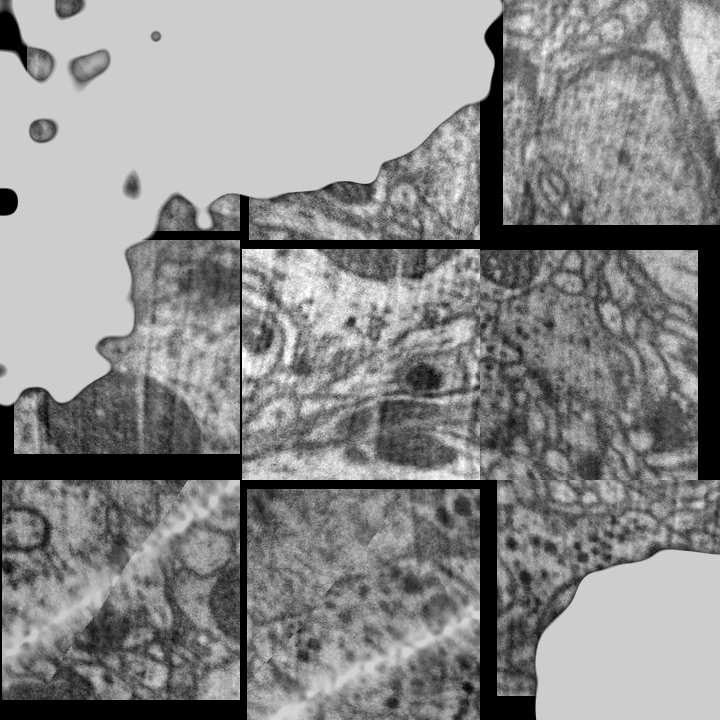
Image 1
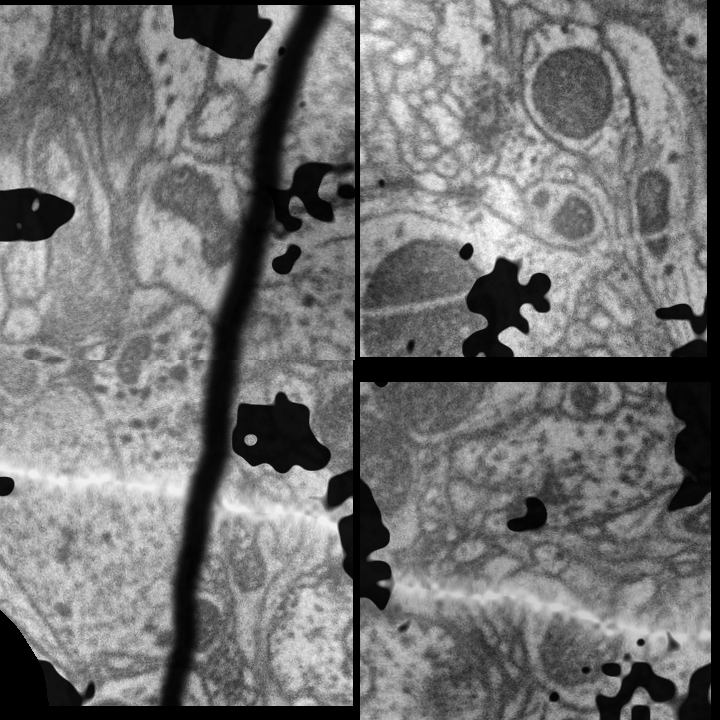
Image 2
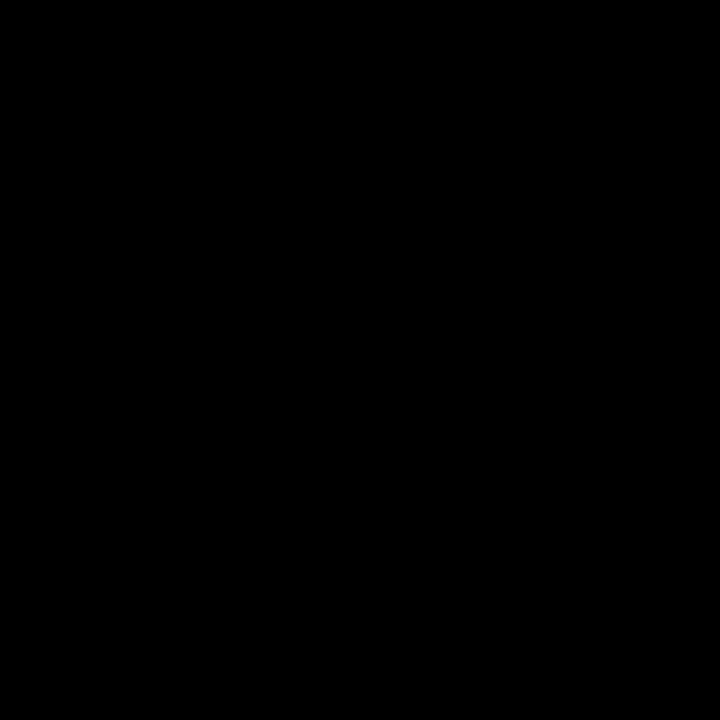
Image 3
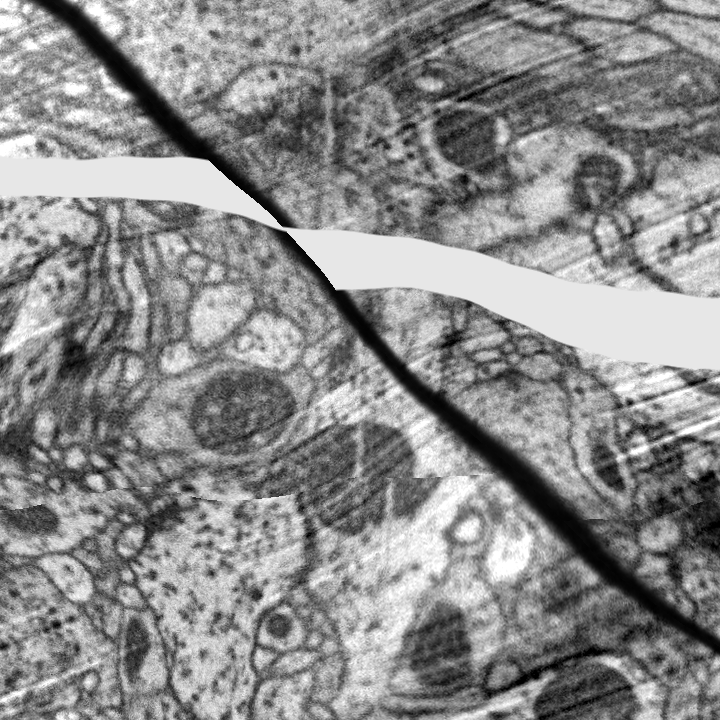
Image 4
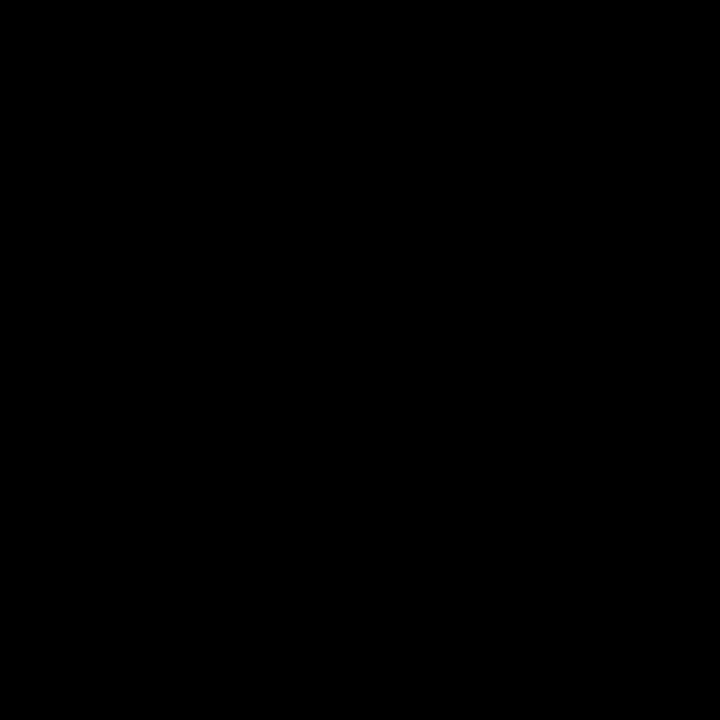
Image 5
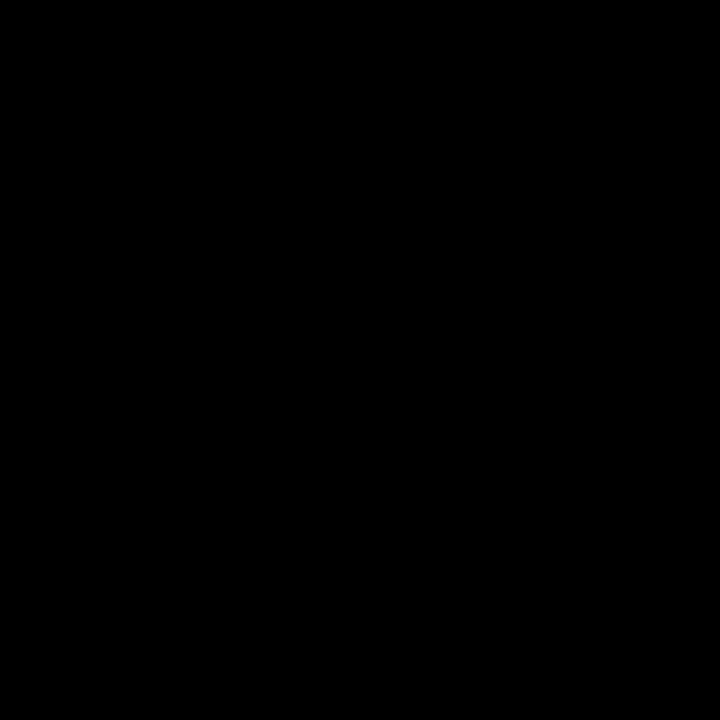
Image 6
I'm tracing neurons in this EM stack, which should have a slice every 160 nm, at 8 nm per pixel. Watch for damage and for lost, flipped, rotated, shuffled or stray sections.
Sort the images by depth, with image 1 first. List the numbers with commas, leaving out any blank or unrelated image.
1, 2, 4

